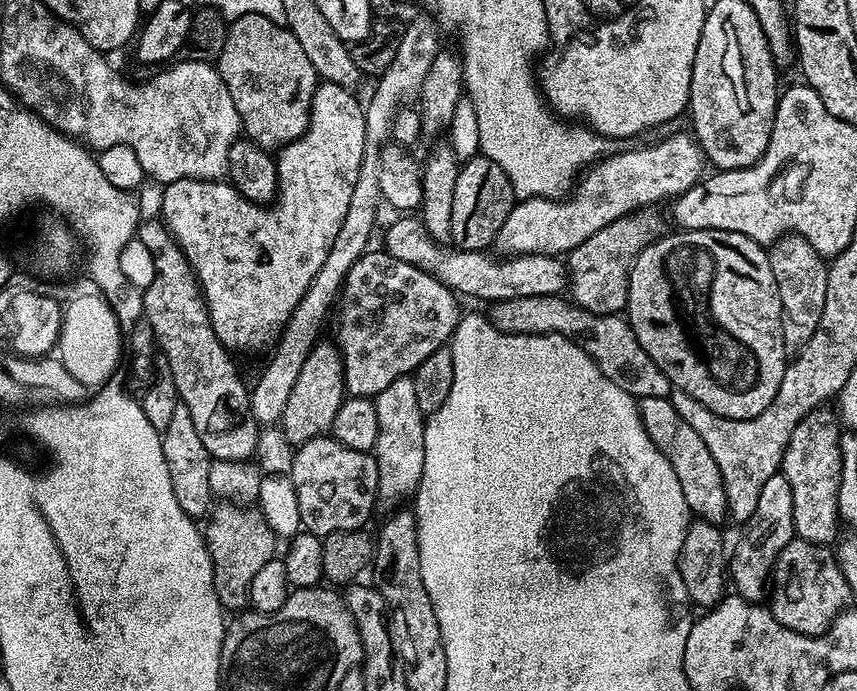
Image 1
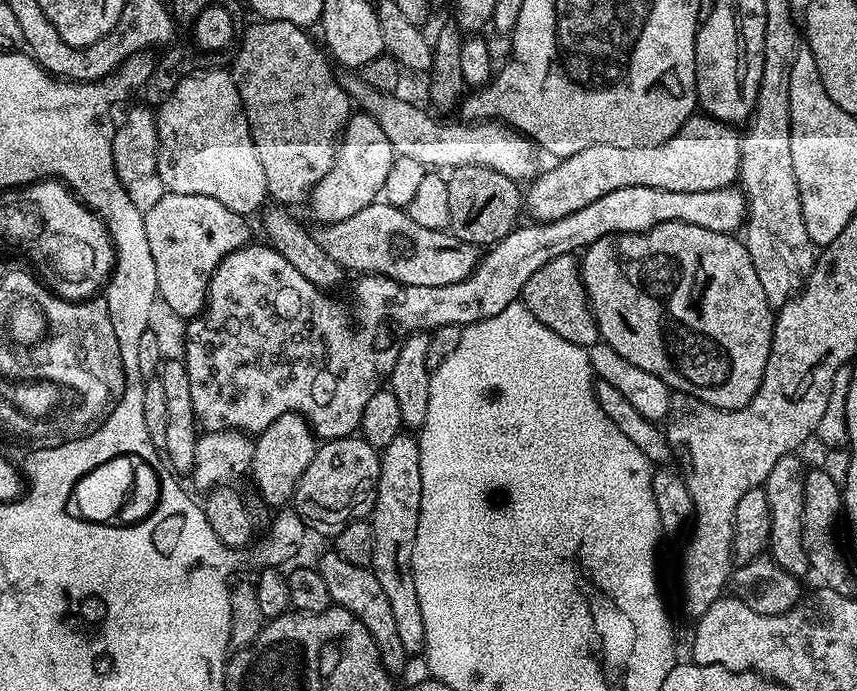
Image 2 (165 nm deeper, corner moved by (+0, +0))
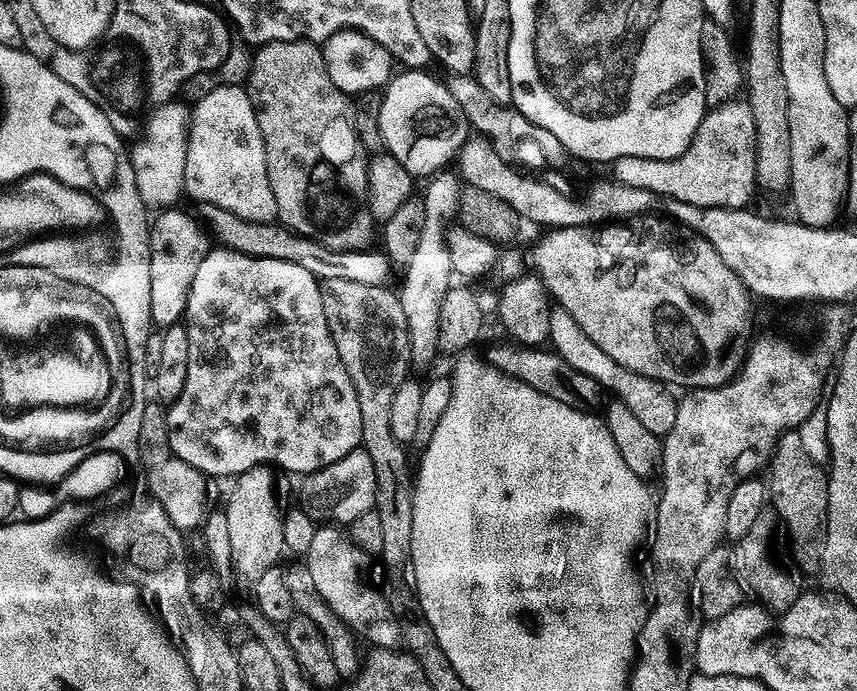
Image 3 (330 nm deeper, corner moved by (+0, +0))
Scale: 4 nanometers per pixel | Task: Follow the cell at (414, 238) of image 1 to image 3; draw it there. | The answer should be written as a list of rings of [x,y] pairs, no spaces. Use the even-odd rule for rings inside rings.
[[[213,204],[205,205],[205,223],[213,237],[218,238],[217,243],[223,247],[232,248],[242,254],[250,254],[260,258],[278,258],[289,260],[298,266],[309,277],[333,280],[342,278],[350,282],[362,282],[366,286],[384,284],[387,281],[388,266],[390,260],[383,251],[355,250],[353,252],[334,252],[331,248],[322,247],[316,240],[310,240],[307,236],[300,236],[290,228],[285,228],[279,222],[267,224],[266,222],[250,222],[246,218],[238,218],[228,210],[222,210]]]

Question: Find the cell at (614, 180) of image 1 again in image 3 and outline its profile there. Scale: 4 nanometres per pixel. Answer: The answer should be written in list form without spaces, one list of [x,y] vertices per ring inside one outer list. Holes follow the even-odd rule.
[[[735,98],[727,104],[709,107],[690,142],[690,146],[673,160],[651,160],[637,156],[623,156],[614,162],[614,178],[626,186],[638,186],[638,190],[650,190],[656,196],[669,201],[688,202],[695,206],[743,208],[751,205],[752,195],[758,192],[756,183],[756,131],[754,114],[743,99]]]

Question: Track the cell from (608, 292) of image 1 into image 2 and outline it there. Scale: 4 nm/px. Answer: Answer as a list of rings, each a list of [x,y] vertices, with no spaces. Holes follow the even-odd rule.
[[[575,255],[559,256],[546,266],[539,268],[534,278],[526,282],[522,293],[522,302],[554,334],[566,338],[566,342],[574,342],[578,346],[588,348],[600,340],[600,331],[588,302],[588,291],[584,289],[584,281],[580,275],[581,261]]]

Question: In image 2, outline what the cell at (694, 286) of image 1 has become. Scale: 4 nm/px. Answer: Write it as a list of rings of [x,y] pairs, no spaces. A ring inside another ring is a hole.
[[[666,222],[649,232],[626,232],[598,238],[598,242],[583,249],[580,275],[584,289],[588,291],[588,302],[600,331],[600,340],[618,350],[626,362],[634,362],[634,366],[650,374],[658,374],[658,378],[662,378],[673,392],[685,392],[715,408],[741,408],[758,394],[758,386],[762,386],[766,362],[770,358],[774,309],[766,298],[766,290],[762,290],[762,282],[758,282],[758,270],[754,270],[754,262],[743,239],[727,232],[702,230],[702,226],[690,226],[686,222]]]

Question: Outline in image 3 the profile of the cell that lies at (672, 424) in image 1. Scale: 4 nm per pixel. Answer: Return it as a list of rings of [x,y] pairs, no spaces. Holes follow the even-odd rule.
[[[508,344],[492,348],[486,353],[488,362],[495,365],[500,372],[507,373],[508,376],[526,386],[534,386],[534,390],[538,390],[538,394],[546,394],[550,398],[566,402],[566,406],[579,412],[595,413],[596,407],[600,403],[602,403],[601,405],[605,403],[604,387],[598,382],[594,382],[594,378],[590,378],[590,374],[582,374],[582,370],[574,370],[574,366],[570,366],[570,362],[566,362],[555,352],[551,350],[540,352],[544,350],[537,350],[532,346]]]

